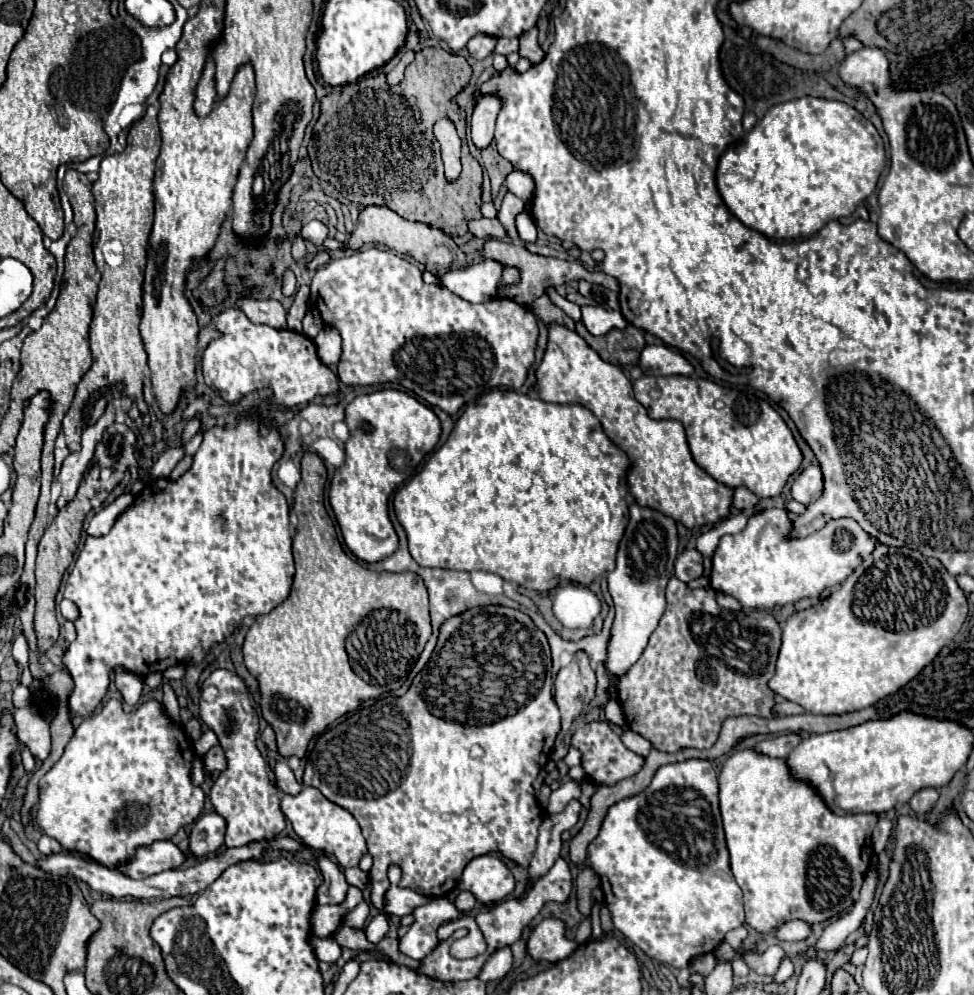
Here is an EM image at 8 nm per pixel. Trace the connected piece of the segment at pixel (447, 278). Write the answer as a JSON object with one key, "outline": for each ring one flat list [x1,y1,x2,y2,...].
{"outline":[[484,259,478,265,448,271,444,275,432,275,430,271,422,271,422,279,426,283,440,283,470,303,482,303,496,297,496,287,500,283,502,271,504,265,500,261]]}

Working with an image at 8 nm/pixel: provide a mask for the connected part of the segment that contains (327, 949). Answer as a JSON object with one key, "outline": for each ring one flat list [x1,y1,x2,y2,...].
{"outline":[[312,936,310,940,314,955,318,961,324,963,336,963,340,957,340,945,336,943,335,939,322,939]]}

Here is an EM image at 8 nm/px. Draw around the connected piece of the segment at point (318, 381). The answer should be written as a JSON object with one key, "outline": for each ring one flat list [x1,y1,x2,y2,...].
{"outline":[[228,309,214,321,224,335,204,349,202,373,206,385,210,385,212,389,216,387,224,401,234,403,238,401,238,397,244,397,262,387,270,387,272,391,282,391,280,405,292,407,308,403,316,395,338,391,336,373,320,363,316,345,306,335,292,329,256,325,238,309]]}

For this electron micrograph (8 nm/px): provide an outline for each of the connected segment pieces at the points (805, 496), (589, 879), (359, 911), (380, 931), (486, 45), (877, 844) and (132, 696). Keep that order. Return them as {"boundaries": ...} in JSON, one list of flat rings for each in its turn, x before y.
{"boundaries":[[[810,465,806,469,802,469,794,483,792,483,792,497,798,501,798,503,804,503,804,505,810,505,814,503,818,497,822,495,822,473,820,473,820,467,816,465]],[[584,869,576,879,576,897,578,897,578,911,582,915,590,915,592,907,592,891,600,887,600,879,592,869]],[[362,901,362,903,356,907,356,911,350,911,350,913,348,913,348,919,344,919,344,923,350,925,350,927,356,927,356,929,362,929,366,917,368,917,368,905]],[[376,915,376,917,370,921,370,925,366,927,366,937,368,937,370,943,376,945,376,943,386,935,386,931,388,931,388,921,386,921,386,917,384,917,384,915]],[[478,33,478,35,474,35,474,37,468,41,466,49,468,49,470,57,474,57,474,59,484,59,484,57,488,57,488,55,494,51,494,45,496,45,496,37]],[[882,817,878,821,878,825,874,827,874,833,872,833,872,841,874,841,874,853,882,853,890,841,890,833,892,833,892,821]],[[118,673,114,681,116,681,116,687,122,693,124,701,132,707,138,705,140,697,142,697,142,687,144,687,142,679,138,675,132,675,132,673]]]}

